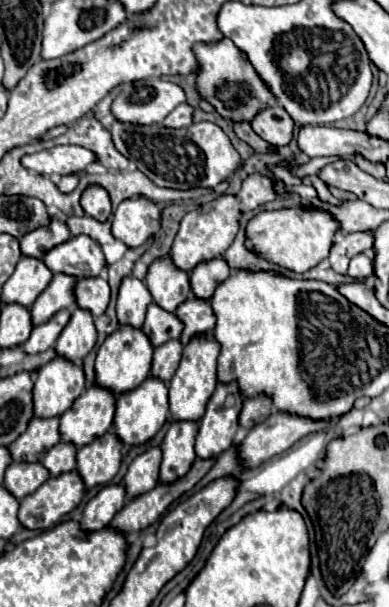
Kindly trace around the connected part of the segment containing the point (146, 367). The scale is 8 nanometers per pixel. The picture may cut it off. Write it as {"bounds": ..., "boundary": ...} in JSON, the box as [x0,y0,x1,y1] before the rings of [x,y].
{"bounds":[96,326,152,394],"boundary":[[[120,326],[112,332],[96,354],[96,384],[112,394],[124,394],[138,388],[148,376],[152,366],[152,346],[148,338],[144,338],[142,330],[128,330],[128,326]]]}

